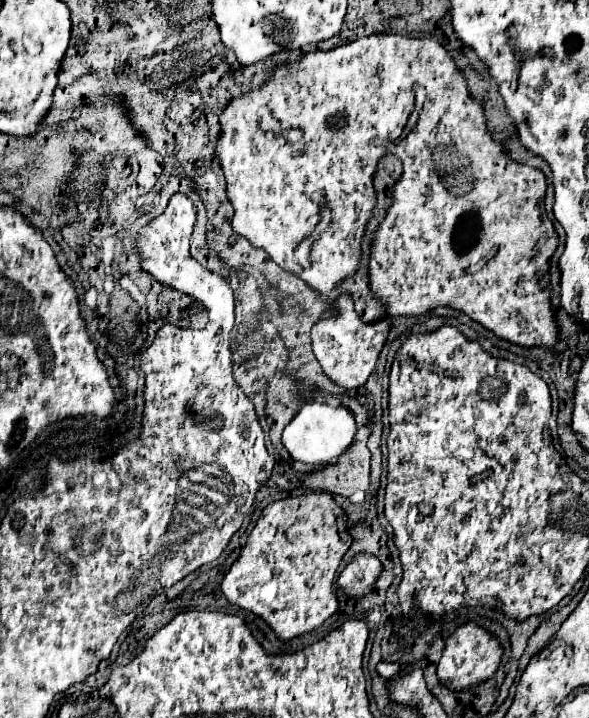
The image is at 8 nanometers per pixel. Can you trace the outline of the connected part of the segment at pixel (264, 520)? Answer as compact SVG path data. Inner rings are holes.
M307 493L269 503L249 533L241 557L221 583L225 597L261 617L279 641L317 629L339 609L337 573L352 542L339 539L337 517L341 513L343 509L329 493Z

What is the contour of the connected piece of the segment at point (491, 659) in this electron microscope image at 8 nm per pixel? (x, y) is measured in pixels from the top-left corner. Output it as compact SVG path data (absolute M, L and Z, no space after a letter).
M467 623L457 629L457 643L453 643L453 635L447 639L445 651L437 665L437 677L439 677L441 685L449 687L451 691L467 691L473 685L481 685L487 679L491 679L501 665L501 659L503 659L503 647L501 647L499 639L491 637L479 625Z

